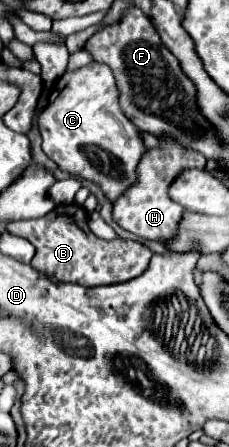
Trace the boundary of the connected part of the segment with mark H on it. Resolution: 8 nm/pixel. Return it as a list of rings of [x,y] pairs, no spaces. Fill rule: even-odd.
[[[158,136],[158,148],[146,150],[144,158],[140,158],[140,166],[136,168],[136,186],[112,202],[114,222],[136,236],[164,244],[164,238],[172,238],[172,234],[176,234],[176,222],[180,222],[180,214],[184,214],[184,208],[168,198],[168,184],[184,168],[204,168],[204,164],[206,158],[196,154],[196,150],[188,150],[186,146],[176,144],[174,138]]]

